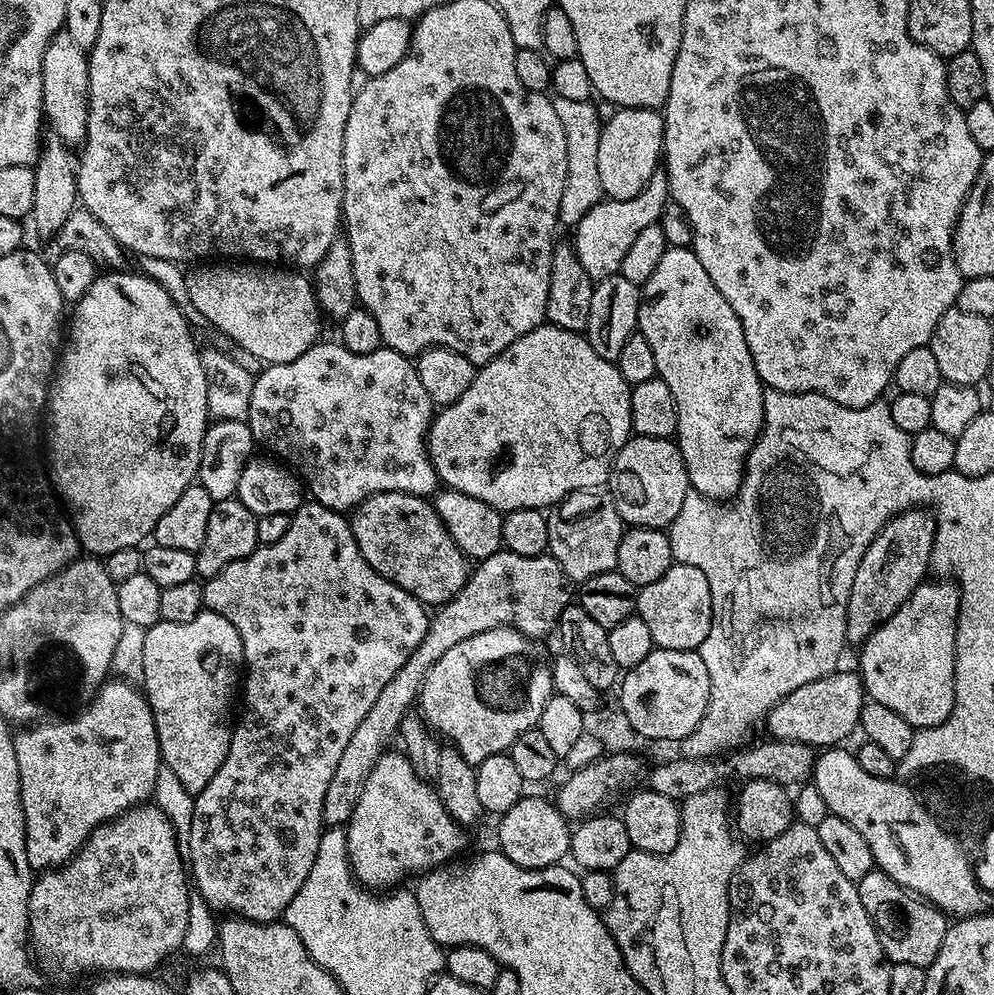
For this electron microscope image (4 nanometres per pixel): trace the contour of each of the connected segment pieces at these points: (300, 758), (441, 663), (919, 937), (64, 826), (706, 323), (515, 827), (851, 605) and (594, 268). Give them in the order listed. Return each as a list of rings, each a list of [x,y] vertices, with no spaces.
[[[304,502],[291,517],[290,530],[286,530],[286,534],[282,534],[278,542],[259,545],[246,558],[230,562],[230,566],[218,570],[218,574],[203,581],[205,609],[222,614],[222,618],[226,618],[226,622],[230,622],[234,630],[238,630],[238,638],[242,638],[246,669],[242,676],[244,713],[241,716],[239,713],[232,729],[226,762],[222,762],[218,774],[210,778],[206,790],[195,793],[194,822],[190,822],[186,860],[190,865],[191,883],[209,908],[220,914],[240,916],[243,920],[263,924],[279,921],[286,906],[290,906],[290,898],[294,898],[294,894],[298,894],[298,889],[302,887],[302,882],[306,882],[306,874],[310,874],[310,866],[314,864],[314,854],[318,854],[318,842],[324,824],[324,799],[330,778],[334,778],[334,770],[338,770],[338,762],[346,751],[350,738],[354,738],[354,730],[362,726],[362,718],[366,718],[366,713],[370,706],[374,706],[378,694],[382,694],[386,682],[390,682],[390,678],[394,678],[394,674],[398,674],[398,670],[406,666],[406,658],[410,658],[410,654],[418,650],[418,642],[426,638],[430,619],[425,605],[402,590],[402,586],[382,578],[382,574],[378,574],[378,570],[374,570],[374,566],[370,566],[366,558],[362,558],[362,550],[358,550],[358,542],[354,542],[352,525],[347,515],[315,502]]]
[[[514,627],[495,628],[474,634],[458,642],[458,646],[450,646],[450,650],[446,650],[446,654],[442,654],[442,658],[430,666],[420,687],[419,715],[433,733],[441,737],[449,736],[452,739],[449,741],[468,764],[475,766],[494,754],[507,753],[518,734],[539,725],[542,706],[546,706],[546,702],[554,695],[554,689],[549,657],[544,657],[543,650],[536,644],[539,643],[533,637],[523,636]]]
[[[879,870],[866,873],[858,881],[856,889],[858,898],[862,898],[862,906],[866,906],[866,914],[876,928],[880,945],[889,961],[892,964],[910,962],[914,966],[928,969],[934,958],[938,958],[938,950],[942,950],[942,938],[946,938],[949,917]]]
[[[119,678],[109,679],[81,708],[84,709],[73,720],[60,720],[57,724],[37,722],[17,731],[12,738],[14,754],[18,758],[26,858],[34,870],[58,868],[68,863],[95,828],[121,816],[126,810],[151,801],[154,778],[158,778],[162,766],[158,730],[139,687]]]
[[[669,247],[654,274],[642,285],[636,323],[646,342],[650,342],[650,350],[654,350],[657,377],[666,382],[670,394],[674,394],[678,410],[674,442],[680,447],[691,491],[709,500],[727,501],[727,496],[741,491],[744,466],[764,426],[766,385],[760,381],[758,370],[754,370],[754,358],[750,358],[738,314],[734,314],[730,302],[718,294],[718,286],[710,282],[710,274],[706,274],[691,247]]]
[[[525,794],[520,797],[510,810],[500,817],[496,828],[496,840],[499,851],[504,853],[510,862],[523,868],[548,868],[551,864],[560,864],[563,856],[569,855],[572,847],[572,828],[570,822],[551,799],[543,800],[540,796]]]
[[[923,507],[909,508],[907,512],[901,512],[900,515],[895,516],[891,522],[874,538],[874,542],[870,542],[870,546],[866,550],[866,554],[862,554],[862,562],[858,562],[858,574],[854,574],[854,586],[850,586],[850,598],[848,599],[848,617],[846,618],[846,626],[844,627],[844,639],[849,645],[855,646],[863,645],[867,640],[868,635],[879,626],[882,622],[886,622],[895,612],[901,608],[903,604],[910,598],[910,594],[914,594],[914,590],[919,584],[925,583],[928,572],[928,563],[932,560],[932,546],[938,542],[938,525],[936,517],[931,511],[925,510]]]
[[[641,190],[637,196],[630,197],[626,202],[628,216],[616,216],[616,208],[617,201],[605,199],[593,206],[574,226],[576,257],[578,262],[582,262],[582,270],[586,270],[586,274],[592,277],[593,281],[617,275],[622,266],[622,258],[626,258],[634,238],[638,238],[642,230],[646,230],[646,226],[654,223],[647,191]]]

